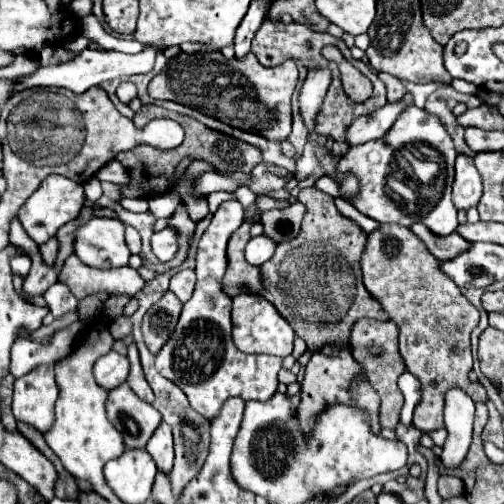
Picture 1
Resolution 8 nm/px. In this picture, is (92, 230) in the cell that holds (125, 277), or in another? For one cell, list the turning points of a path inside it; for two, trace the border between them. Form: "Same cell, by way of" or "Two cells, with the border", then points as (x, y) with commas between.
Two cells, with the border (73, 253), (76, 256), (78, 256), (78, 258), (84, 264), (87, 264), (92, 268), (110, 269), (128, 265)

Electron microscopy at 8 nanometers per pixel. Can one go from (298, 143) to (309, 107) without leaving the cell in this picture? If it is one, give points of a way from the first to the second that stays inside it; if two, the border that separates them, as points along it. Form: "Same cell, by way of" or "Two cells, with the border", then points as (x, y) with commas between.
Two cells, with the border (302, 116), (307, 131), (309, 131), (310, 133)

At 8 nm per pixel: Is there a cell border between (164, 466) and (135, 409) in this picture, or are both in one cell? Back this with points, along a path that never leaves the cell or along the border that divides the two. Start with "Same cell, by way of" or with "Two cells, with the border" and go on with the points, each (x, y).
Two cells, with the border (145, 449), (146, 444), (148, 444), (150, 438), (154, 435), (154, 432), (158, 429), (158, 426), (163, 421)

